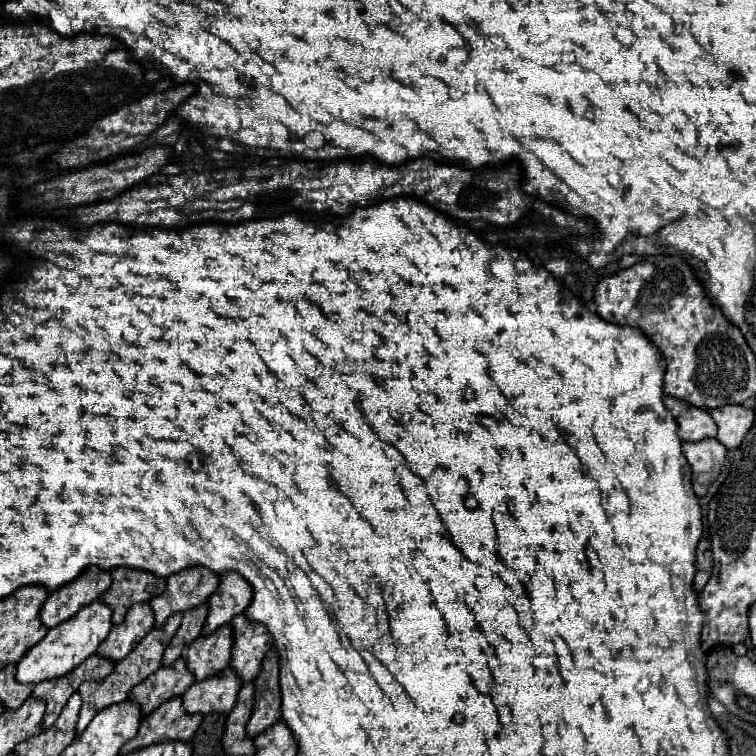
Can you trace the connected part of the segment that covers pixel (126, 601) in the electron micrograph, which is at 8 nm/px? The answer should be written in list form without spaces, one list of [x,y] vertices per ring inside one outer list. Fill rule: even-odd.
[[[114,568],[112,586],[102,594],[102,602],[112,608],[112,624],[118,626],[126,616],[128,608],[134,604],[148,602],[154,594],[162,594],[166,588],[164,578],[154,578],[154,574],[146,574],[144,570],[130,568]]]

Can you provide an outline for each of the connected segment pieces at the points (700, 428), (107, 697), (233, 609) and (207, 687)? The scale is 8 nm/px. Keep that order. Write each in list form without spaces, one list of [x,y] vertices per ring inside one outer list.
[[[689,405],[688,412],[680,414],[675,419],[680,426],[680,438],[684,442],[698,442],[702,438],[716,438],[718,426],[714,426],[714,420],[704,410],[694,410],[694,406]]]
[[[182,614],[170,616],[170,618],[164,622],[162,628],[152,630],[124,660],[120,660],[120,662],[114,666],[114,672],[112,672],[108,678],[104,678],[102,682],[84,682],[84,684],[78,688],[78,694],[82,696],[84,702],[82,702],[80,718],[78,718],[78,724],[76,724],[76,736],[84,732],[84,728],[88,726],[88,722],[90,722],[100,710],[104,710],[104,708],[108,708],[108,706],[112,706],[112,704],[124,702],[124,700],[128,698],[128,692],[130,692],[136,684],[144,682],[150,674],[154,674],[154,670],[158,670],[158,668],[162,666],[162,652],[164,652],[164,648],[168,646],[168,642],[172,640],[172,636],[176,634],[176,630],[178,630],[178,626],[180,626],[180,620],[182,620]]]
[[[230,572],[220,578],[220,586],[208,598],[208,618],[202,628],[202,634],[212,634],[220,626],[232,622],[234,616],[242,614],[252,600],[252,588],[236,572]]]
[[[224,668],[222,672],[218,672],[218,676],[194,682],[194,686],[186,690],[186,694],[182,696],[184,710],[188,714],[230,714],[240,686],[240,678],[230,668]]]

